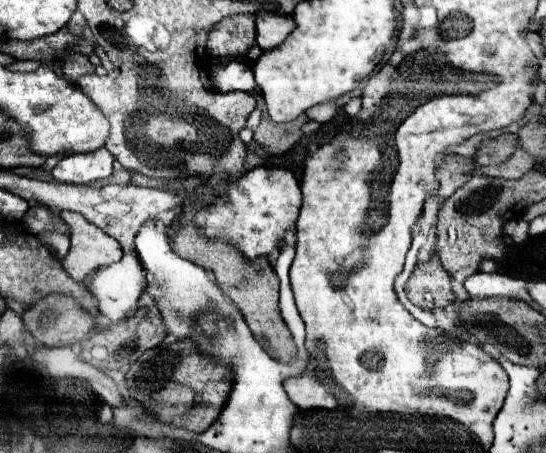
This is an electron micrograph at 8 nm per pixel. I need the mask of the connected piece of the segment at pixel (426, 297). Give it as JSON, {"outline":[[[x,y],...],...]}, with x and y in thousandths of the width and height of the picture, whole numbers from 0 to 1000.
{"outline":[[[791,561],[784,578],[758,592],[744,623],[744,649],[769,680],[817,680],[835,662],[824,623],[824,605],[813,596],[802,565]]]}

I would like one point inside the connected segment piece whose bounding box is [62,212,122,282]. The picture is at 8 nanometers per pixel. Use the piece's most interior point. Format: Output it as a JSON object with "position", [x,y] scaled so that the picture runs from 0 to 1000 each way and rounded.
{"position":[167,547]}

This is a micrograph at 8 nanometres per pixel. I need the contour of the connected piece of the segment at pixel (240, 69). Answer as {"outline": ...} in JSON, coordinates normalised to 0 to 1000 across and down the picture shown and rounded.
{"outline":[[[396,132],[388,172],[392,172],[392,194],[399,194],[403,203],[425,203],[425,199],[465,203],[465,194],[469,194],[458,146],[440,132],[421,132],[414,141],[403,141]]]}

